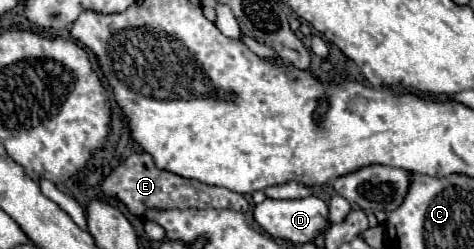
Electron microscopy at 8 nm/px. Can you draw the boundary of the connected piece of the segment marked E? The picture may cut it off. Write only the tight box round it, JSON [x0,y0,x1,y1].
[101,152,249,218]

